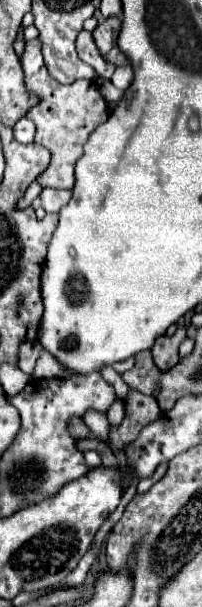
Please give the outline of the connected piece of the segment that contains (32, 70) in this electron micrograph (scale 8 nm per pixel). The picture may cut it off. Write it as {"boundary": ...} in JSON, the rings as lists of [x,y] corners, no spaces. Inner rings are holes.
{"boundary":[[[39,39],[25,43],[25,51],[19,57],[19,61],[21,61],[21,67],[25,71],[27,89],[41,97],[41,103],[35,105],[31,113],[27,113],[27,117],[37,125],[35,143],[47,147],[53,155],[51,165],[45,169],[43,175],[39,175],[39,181],[43,187],[71,189],[75,185],[73,169],[75,169],[77,159],[83,155],[83,145],[85,145],[87,137],[95,131],[97,125],[101,125],[109,117],[107,103],[93,81],[81,79],[81,81],[71,83],[71,85],[55,83],[55,79],[51,79],[47,73]]]}

